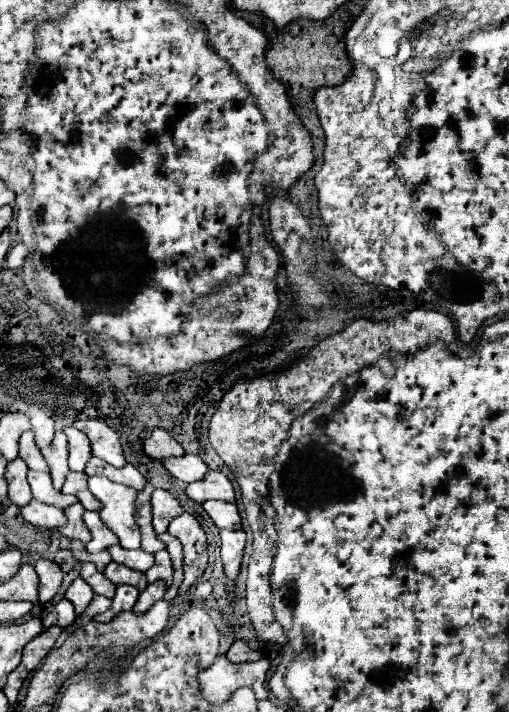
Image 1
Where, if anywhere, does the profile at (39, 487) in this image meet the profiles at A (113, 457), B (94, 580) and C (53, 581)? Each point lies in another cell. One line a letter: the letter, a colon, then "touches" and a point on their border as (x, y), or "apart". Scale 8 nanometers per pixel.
A: apart
B: apart
C: apart

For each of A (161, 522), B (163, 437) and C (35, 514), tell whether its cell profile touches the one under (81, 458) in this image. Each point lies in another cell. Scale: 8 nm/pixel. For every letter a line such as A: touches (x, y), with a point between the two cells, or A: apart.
A: apart
B: apart
C: apart

